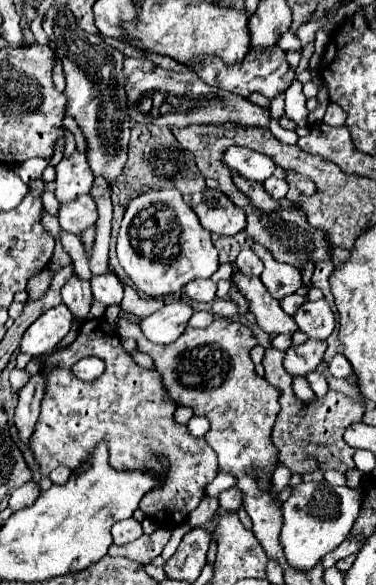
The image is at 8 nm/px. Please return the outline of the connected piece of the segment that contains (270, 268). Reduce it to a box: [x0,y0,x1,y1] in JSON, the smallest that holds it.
[251,244,303,298]

